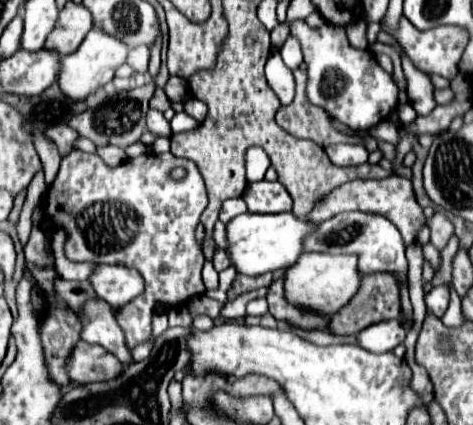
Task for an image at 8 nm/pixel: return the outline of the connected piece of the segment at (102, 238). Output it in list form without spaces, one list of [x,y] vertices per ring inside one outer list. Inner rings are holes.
[[[74,151],[62,159],[56,179],[48,185],[44,197],[44,219],[52,223],[54,229],[66,233],[64,253],[70,261],[94,261],[94,263],[122,263],[134,267],[146,281],[146,291],[130,301],[126,307],[116,309],[116,319],[126,333],[126,343],[132,349],[134,345],[150,339],[152,335],[152,313],[160,305],[180,305],[196,295],[202,295],[204,283],[200,277],[204,265],[204,253],[196,243],[194,231],[200,223],[200,215],[208,205],[206,187],[198,167],[188,159],[178,159],[172,153],[160,155],[138,155],[122,161],[116,167],[106,165],[98,155],[84,151]],[[182,167],[186,175],[182,181],[172,179],[172,169]]]

